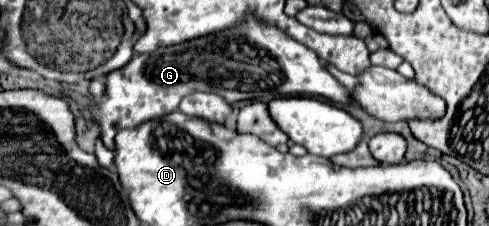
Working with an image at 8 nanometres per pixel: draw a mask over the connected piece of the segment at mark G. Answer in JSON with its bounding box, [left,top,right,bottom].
[93,16,355,150]

